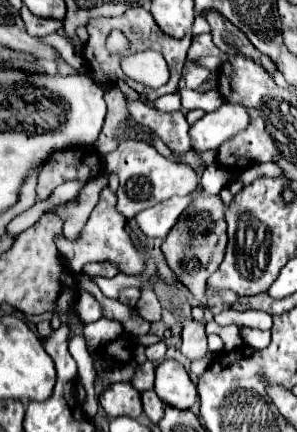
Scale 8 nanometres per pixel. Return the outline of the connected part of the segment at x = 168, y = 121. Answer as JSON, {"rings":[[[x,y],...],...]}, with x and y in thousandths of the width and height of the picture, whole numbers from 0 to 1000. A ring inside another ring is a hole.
{"rings":[[[431,234],[431,257],[471,289],[498,294],[532,322],[545,322],[579,345],[579,354],[613,359],[646,345],[640,313],[633,313],[640,289],[620,262],[606,257],[545,262],[471,234]]]}

